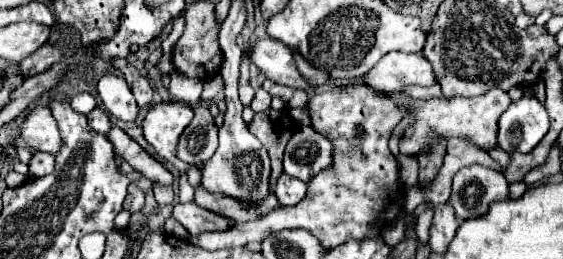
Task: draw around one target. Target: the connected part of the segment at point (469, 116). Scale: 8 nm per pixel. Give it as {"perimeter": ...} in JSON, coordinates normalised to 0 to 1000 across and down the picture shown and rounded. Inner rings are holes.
{"perimeter":[[[876,340],[858,371],[844,371],[844,378],[773,378],[762,394],[730,394],[719,363],[698,363],[705,378],[705,402],[712,409],[730,409],[730,425],[723,432],[723,448],[737,448],[737,471],[730,479],[730,494],[723,494],[719,510],[719,541],[712,541],[709,579],[716,595],[734,595],[744,602],[748,579],[762,571],[762,556],[773,556],[783,533],[801,533],[801,525],[815,525],[815,533],[833,533],[840,541],[851,571],[869,579],[876,564],[883,564],[883,463],[890,448],[890,432],[897,432],[897,417],[904,417],[908,378],[897,347],[890,340]]]}

